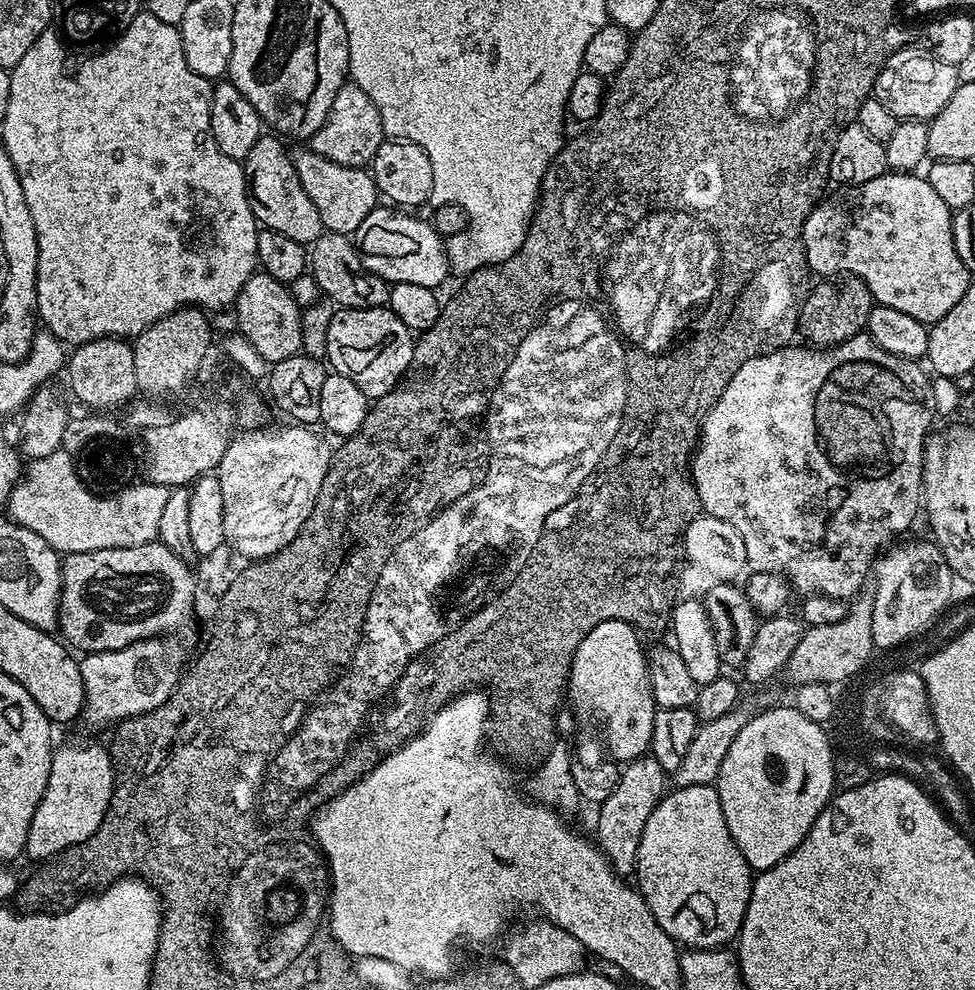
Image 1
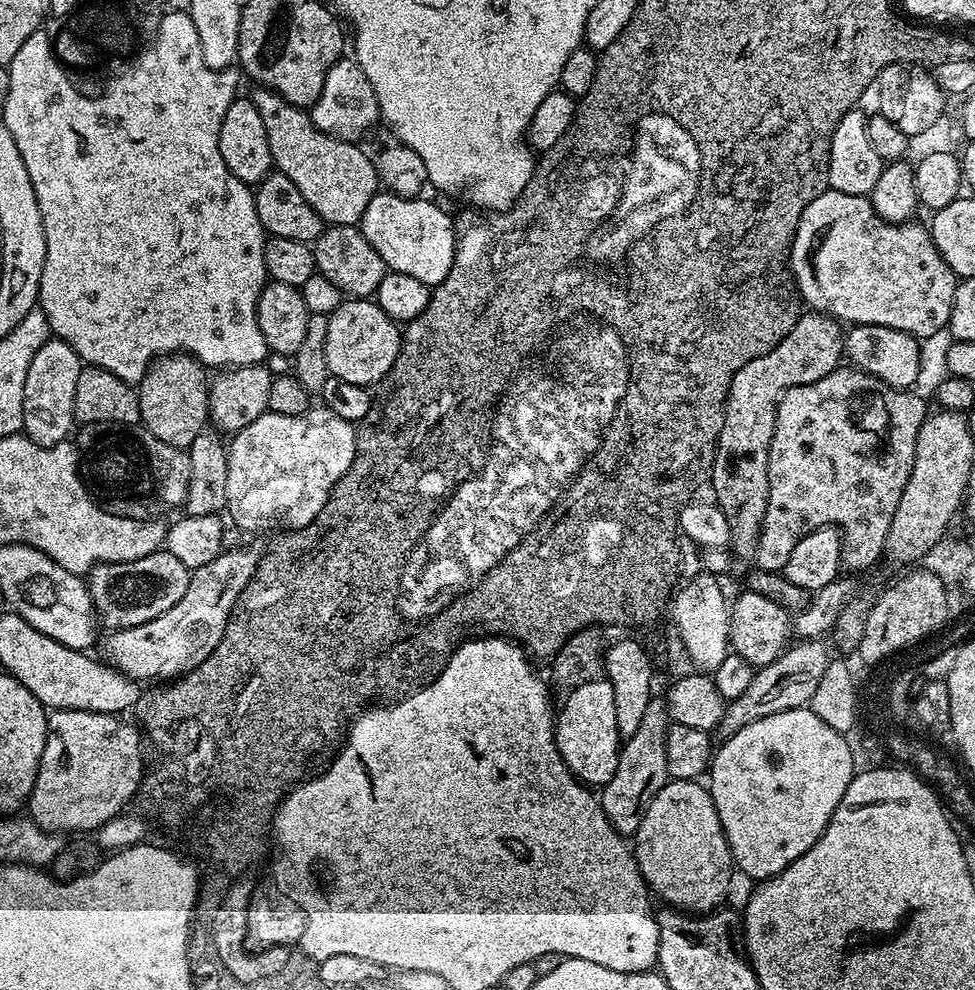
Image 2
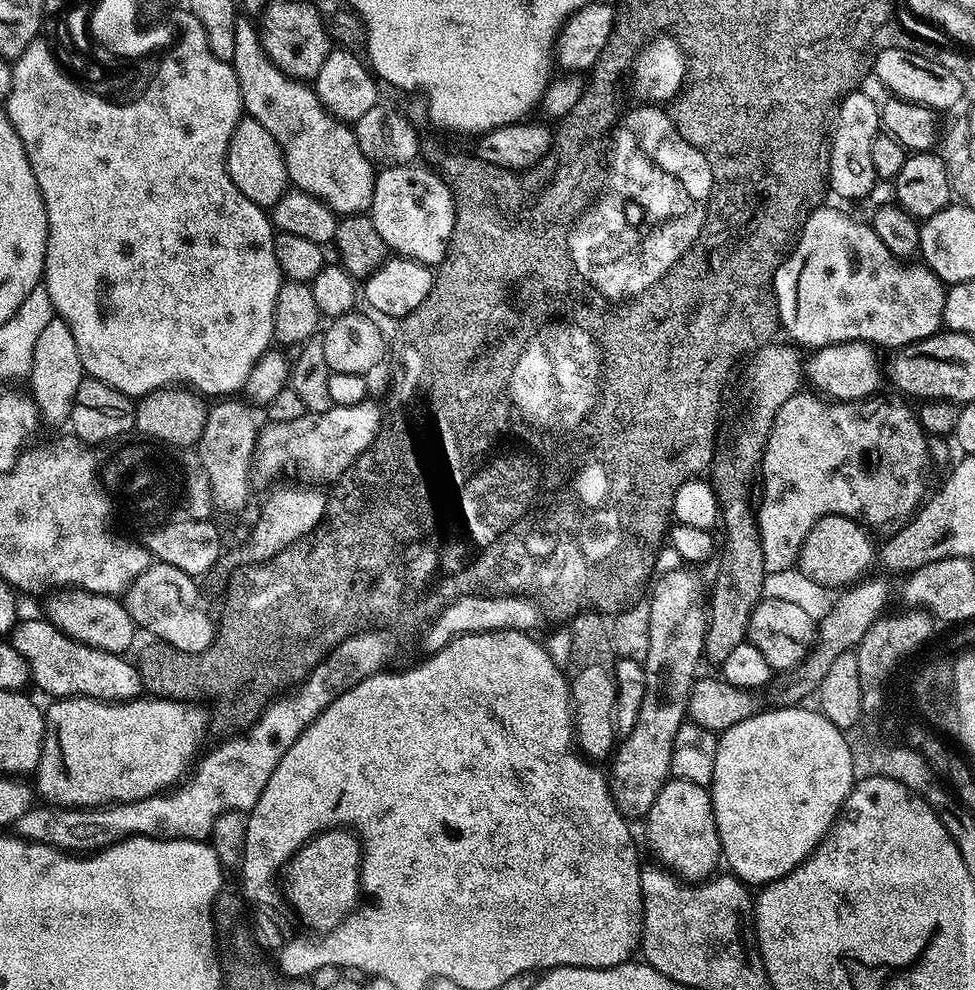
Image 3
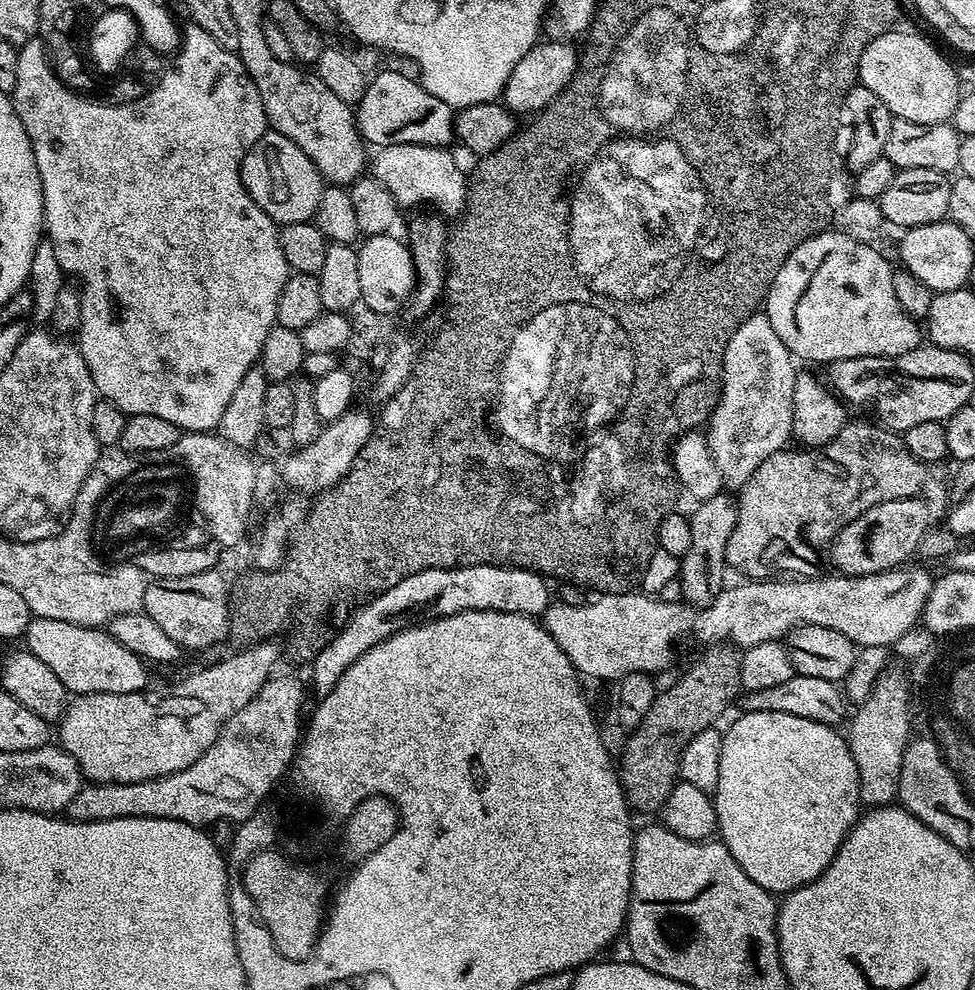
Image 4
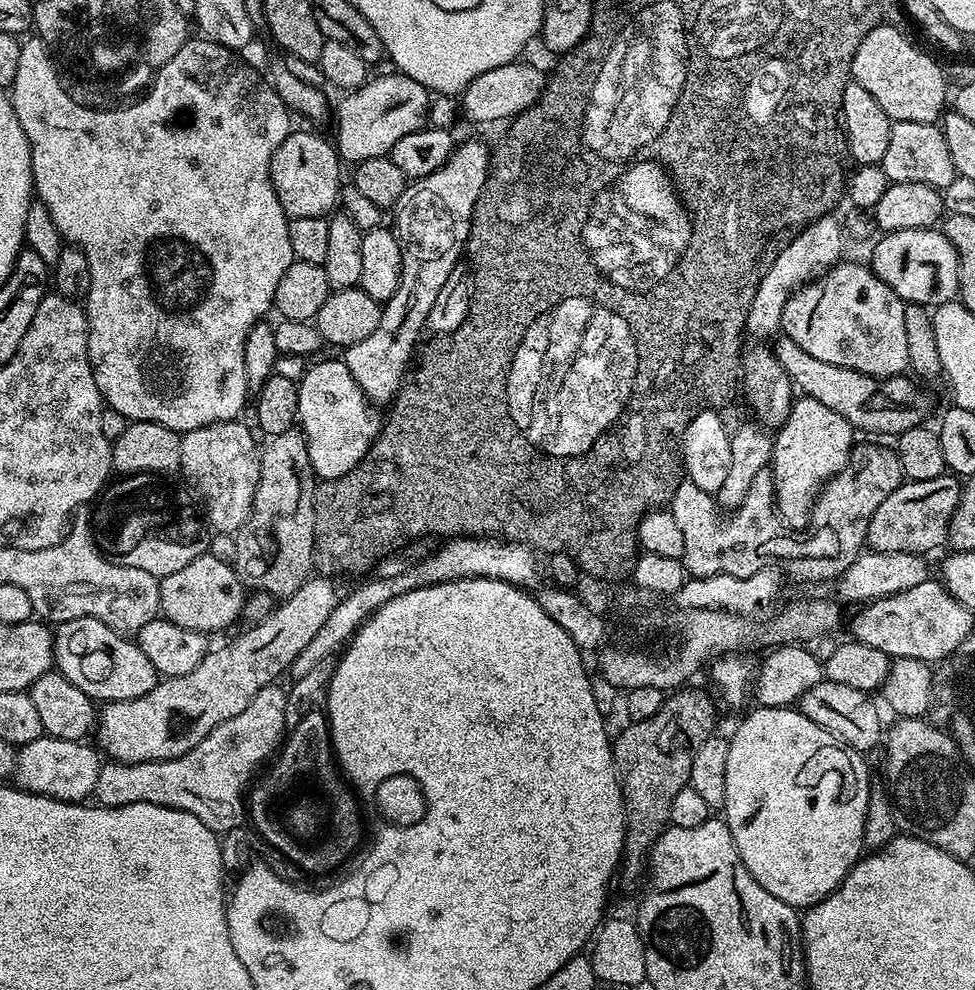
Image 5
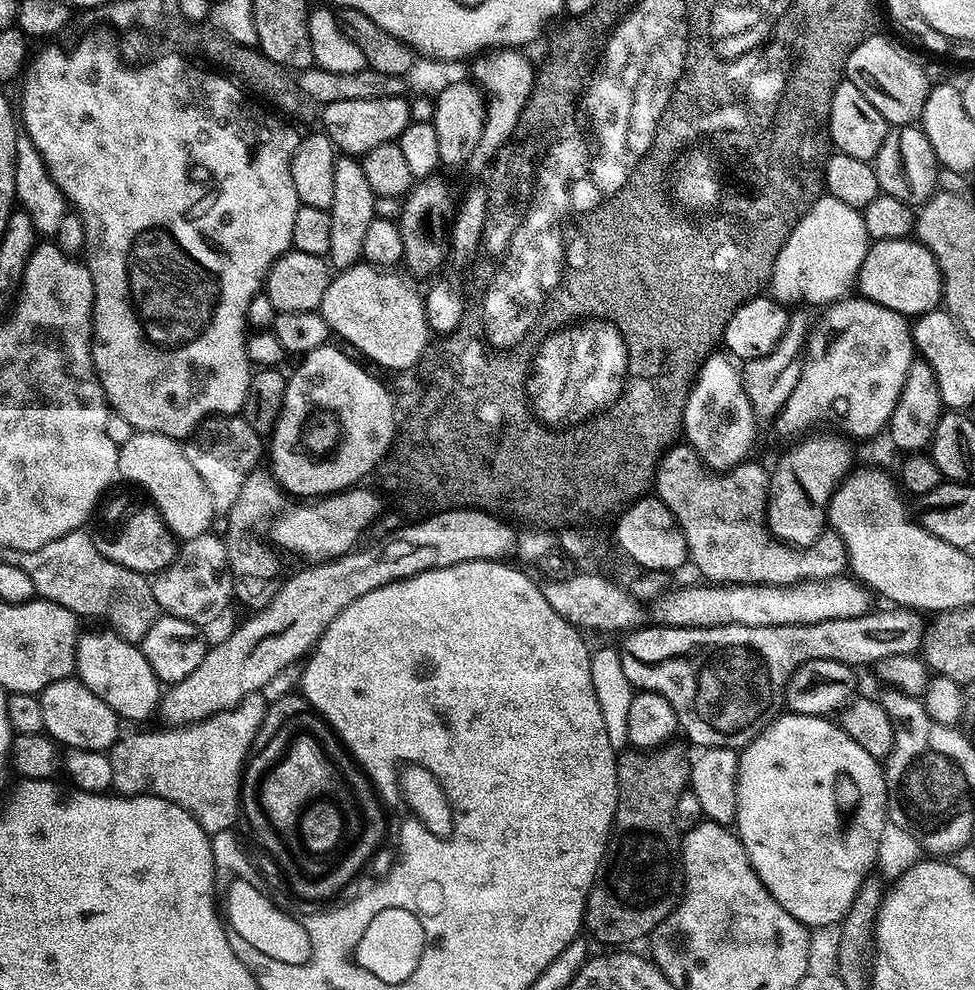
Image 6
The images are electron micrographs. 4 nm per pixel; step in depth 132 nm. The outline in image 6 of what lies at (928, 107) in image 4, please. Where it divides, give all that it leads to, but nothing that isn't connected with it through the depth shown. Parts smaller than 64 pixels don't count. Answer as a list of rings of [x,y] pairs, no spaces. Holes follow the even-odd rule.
[[[869,34],[850,54],[844,67],[845,77],[866,94],[874,110],[886,118],[889,126],[915,125],[926,106],[929,82],[923,67],[915,64],[898,45],[884,36]]]

